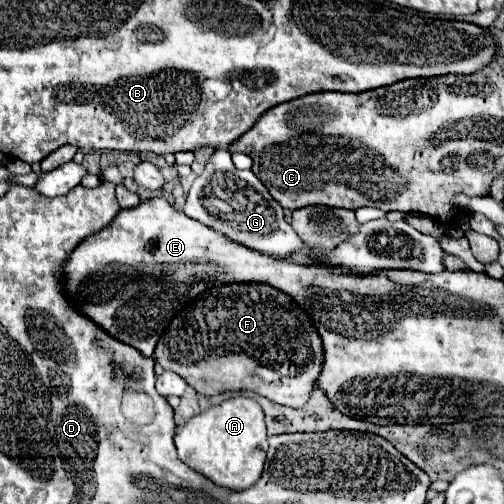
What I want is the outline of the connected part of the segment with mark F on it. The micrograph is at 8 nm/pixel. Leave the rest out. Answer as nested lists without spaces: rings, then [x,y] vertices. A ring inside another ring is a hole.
[[[230,283],[208,289],[196,297],[194,303],[186,305],[186,309],[182,309],[172,319],[160,337],[154,357],[164,369],[178,373],[200,395],[212,397],[224,391],[254,391],[274,403],[300,407],[304,401],[308,401],[318,379],[322,365],[322,345],[308,315],[298,309],[288,295],[268,289],[266,285]]]

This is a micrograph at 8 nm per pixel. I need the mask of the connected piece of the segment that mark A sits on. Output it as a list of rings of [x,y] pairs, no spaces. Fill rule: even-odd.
[[[234,397],[192,417],[174,437],[178,457],[210,481],[230,489],[244,489],[262,477],[268,441],[260,405],[248,397]]]

